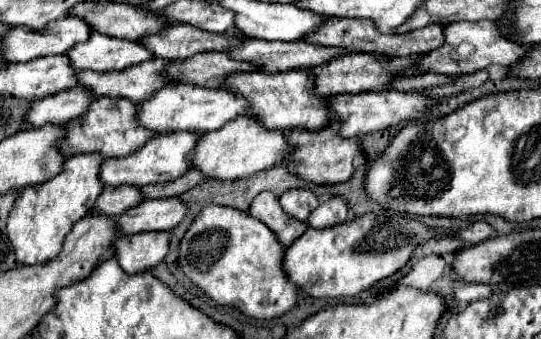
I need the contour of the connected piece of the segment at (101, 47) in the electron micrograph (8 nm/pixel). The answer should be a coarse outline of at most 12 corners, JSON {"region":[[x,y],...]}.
{"region":[[93,31],[65,53],[75,71],[111,71],[153,55],[139,43]]}

